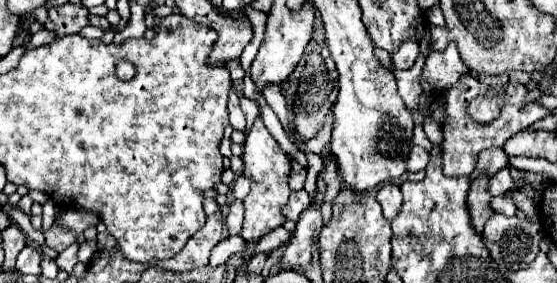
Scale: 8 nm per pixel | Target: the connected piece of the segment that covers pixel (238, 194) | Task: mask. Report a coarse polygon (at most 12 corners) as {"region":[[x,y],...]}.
{"region":[[236,177],[232,185],[234,197],[244,199],[250,191],[250,179]]}

